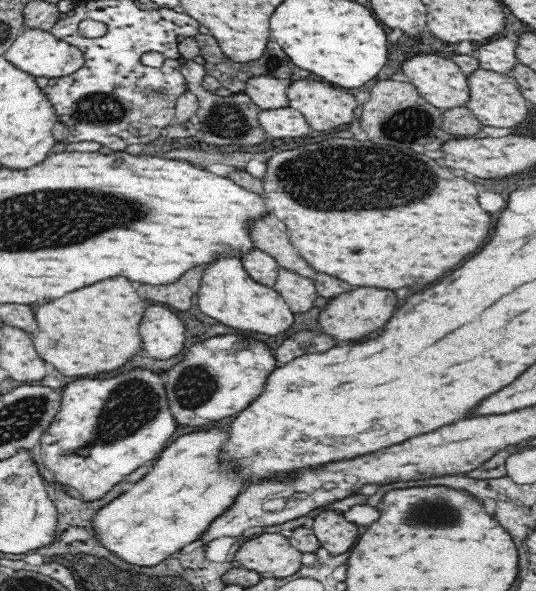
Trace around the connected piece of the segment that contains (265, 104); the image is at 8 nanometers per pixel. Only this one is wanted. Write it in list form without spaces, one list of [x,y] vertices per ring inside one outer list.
[[[251,77],[245,86],[245,92],[261,110],[278,109],[289,105],[286,85],[276,77]]]

